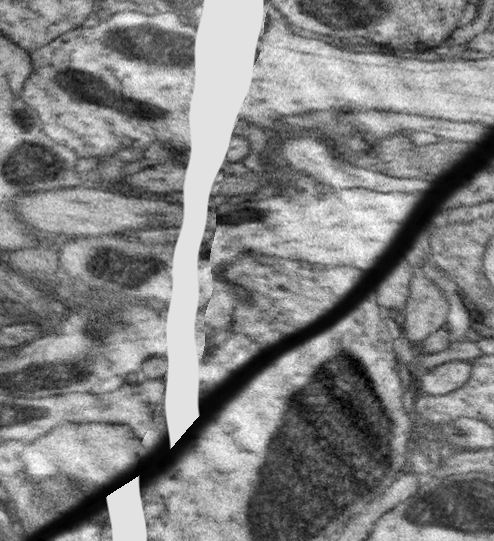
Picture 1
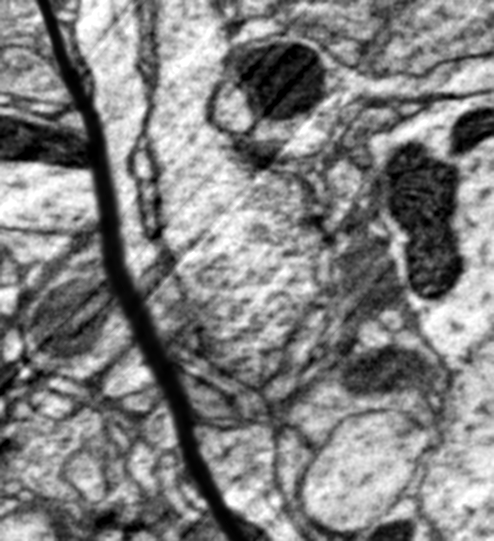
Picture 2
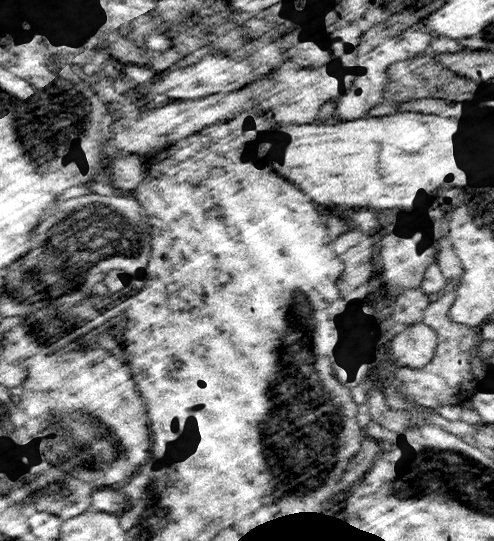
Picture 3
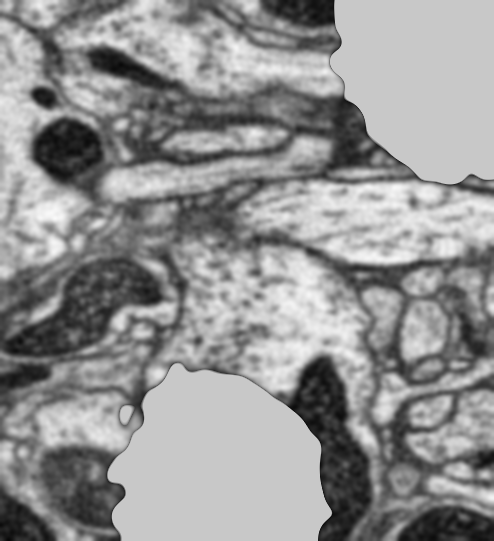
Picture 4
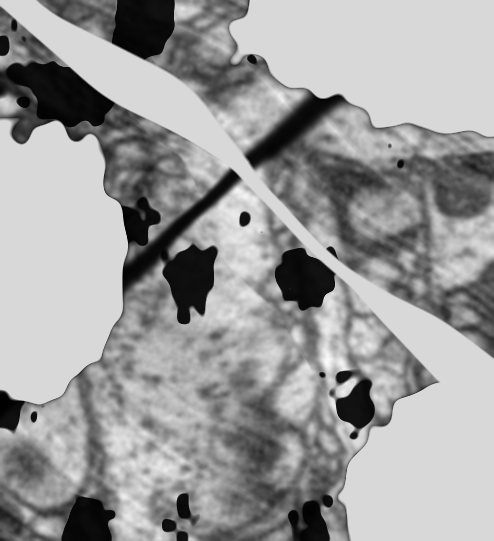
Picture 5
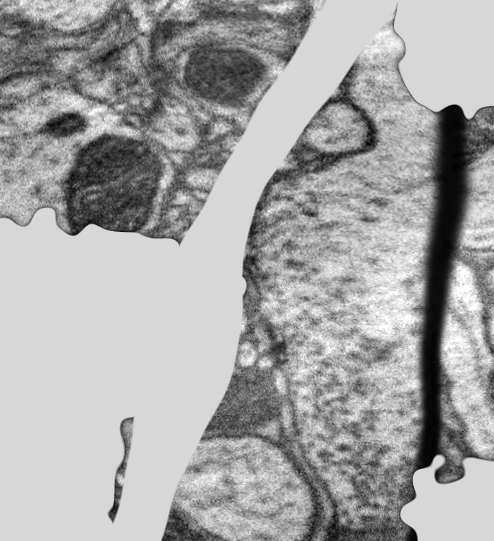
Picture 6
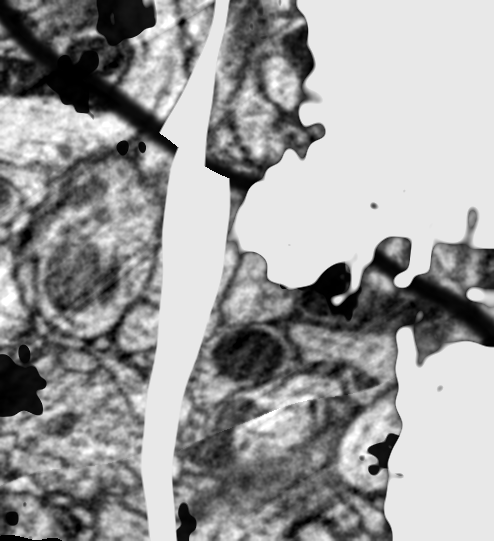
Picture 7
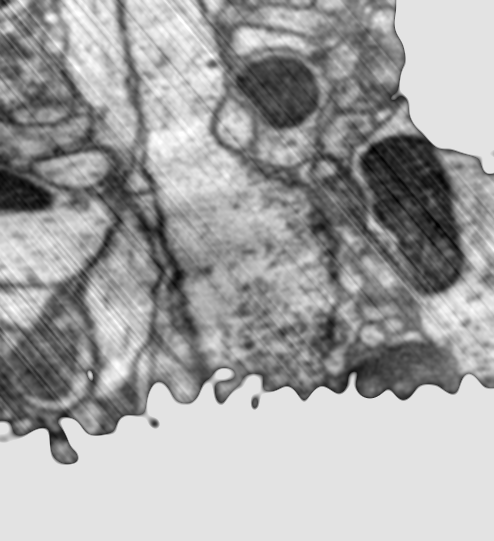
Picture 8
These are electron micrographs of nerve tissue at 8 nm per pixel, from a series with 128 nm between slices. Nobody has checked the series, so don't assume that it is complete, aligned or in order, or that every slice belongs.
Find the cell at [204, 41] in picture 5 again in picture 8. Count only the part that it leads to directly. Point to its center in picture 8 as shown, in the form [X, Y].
[233, 126]

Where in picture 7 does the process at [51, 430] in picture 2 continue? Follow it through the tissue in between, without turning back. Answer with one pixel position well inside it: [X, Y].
[78, 416]

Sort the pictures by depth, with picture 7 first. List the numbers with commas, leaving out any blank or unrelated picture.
7, 2, 8, 6, 5, 3, 4, 1

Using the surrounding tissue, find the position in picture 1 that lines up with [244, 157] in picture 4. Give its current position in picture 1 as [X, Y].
[282, 162]

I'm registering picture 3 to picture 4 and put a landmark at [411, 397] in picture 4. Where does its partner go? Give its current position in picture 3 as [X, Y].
[393, 340]

